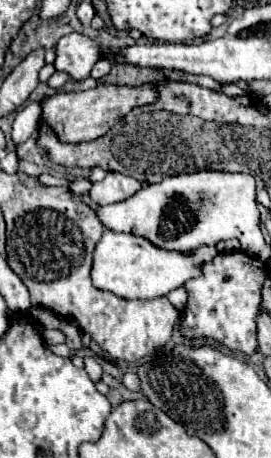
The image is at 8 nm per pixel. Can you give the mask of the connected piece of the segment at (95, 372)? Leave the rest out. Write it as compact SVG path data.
M85 356L83 360L85 360L85 370L87 370L89 378L91 378L93 382L97 382L97 380L101 378L101 366L99 366L99 362L97 362L93 356Z

